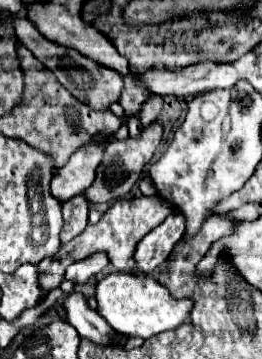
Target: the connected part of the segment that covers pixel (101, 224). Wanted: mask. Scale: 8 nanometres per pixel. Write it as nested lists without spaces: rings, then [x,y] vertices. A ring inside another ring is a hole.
[[[141,196],[131,200],[117,200],[111,206],[97,224],[89,224],[77,238],[73,238],[69,244],[63,244],[61,250],[53,258],[45,258],[39,262],[39,284],[43,286],[43,296],[57,290],[59,284],[65,278],[65,270],[69,264],[83,260],[95,252],[106,252],[111,264],[121,272],[135,270],[135,246],[139,244],[139,238],[149,234],[155,226],[159,226],[167,216],[171,214],[171,206],[163,202],[157,196]]]

